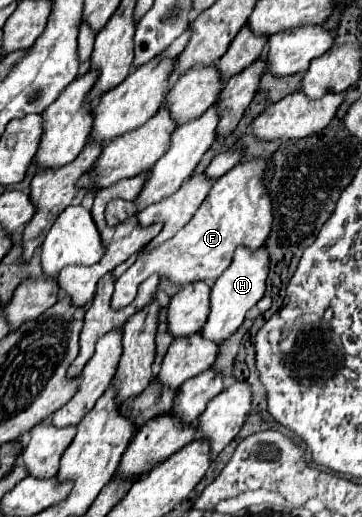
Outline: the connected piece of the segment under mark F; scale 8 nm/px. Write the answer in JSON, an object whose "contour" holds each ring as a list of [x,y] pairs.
{"contour":[[[247,161],[237,163],[237,167],[219,177],[213,183],[205,203],[201,203],[201,209],[195,211],[193,219],[185,227],[181,227],[175,237],[165,241],[151,253],[141,255],[115,281],[111,309],[119,311],[127,307],[135,299],[137,287],[149,275],[165,277],[179,287],[185,287],[187,283],[195,281],[205,281],[207,285],[213,285],[215,279],[231,265],[237,247],[247,247],[249,251],[261,249],[269,237],[273,221],[271,199],[267,195],[265,185],[261,183],[261,173],[265,173],[265,161]]]}

